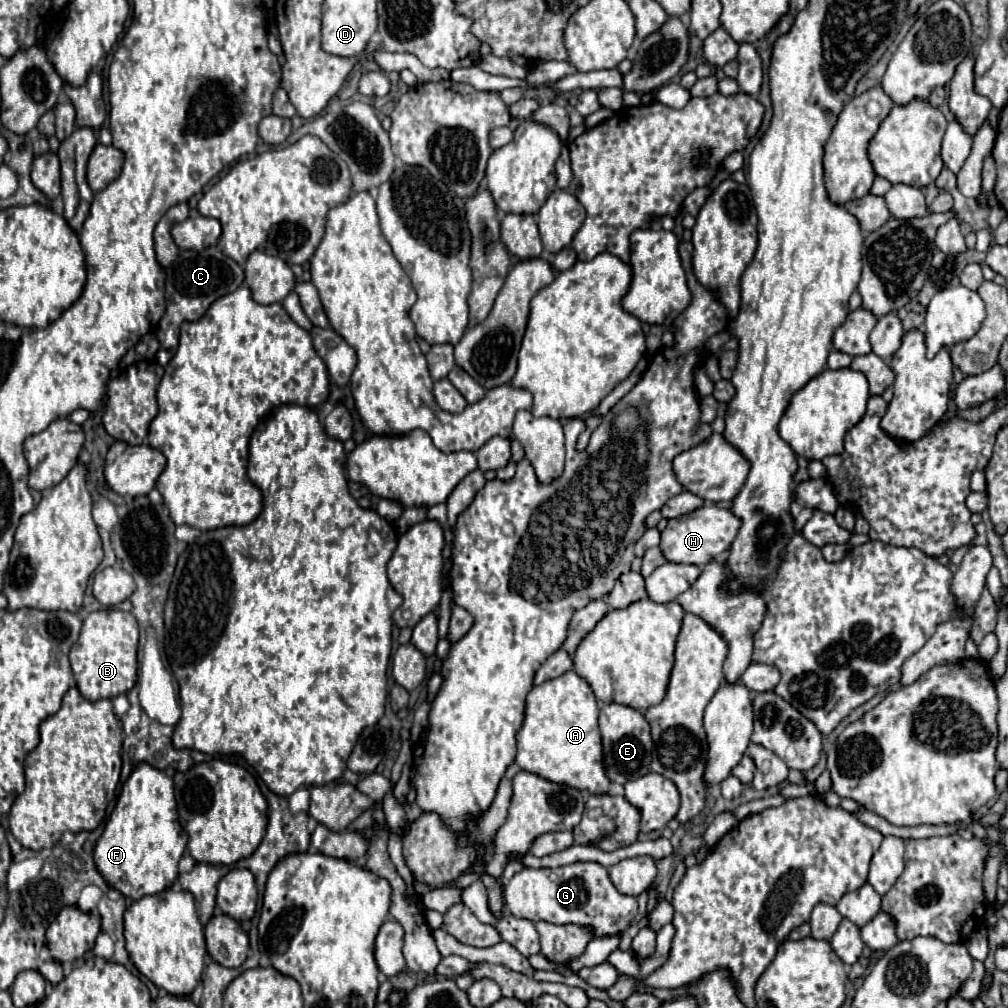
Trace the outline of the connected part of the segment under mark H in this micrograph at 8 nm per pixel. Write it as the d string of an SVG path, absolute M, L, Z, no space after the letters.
M705 503L701 509L687 513L683 517L671 519L667 527L661 531L661 551L663 557L671 563L687 563L687 565L707 565L717 557L719 553L725 553L729 545L733 543L737 531L741 527L741 521L725 507L719 507L715 503Z

